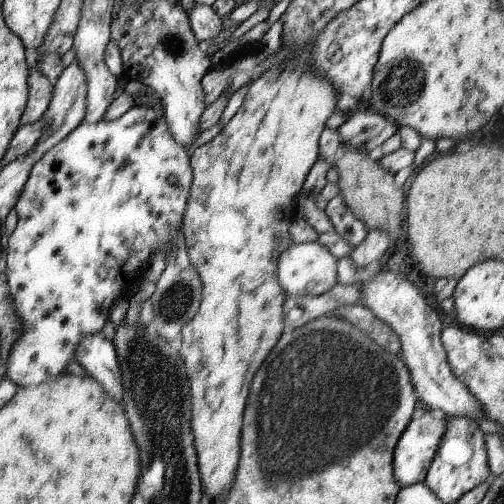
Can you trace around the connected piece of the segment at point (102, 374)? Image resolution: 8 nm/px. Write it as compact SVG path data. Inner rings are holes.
M102 331L84 336L76 348L74 358L86 370L87 375L110 390L108 394L116 398L116 402L122 401L123 372L120 370L119 353L116 352L113 340L108 340Z

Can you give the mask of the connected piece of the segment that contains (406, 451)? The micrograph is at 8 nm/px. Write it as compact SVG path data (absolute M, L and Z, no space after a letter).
M430 410L424 412L420 418L410 421L410 424L401 433L396 452L394 452L394 474L396 474L396 480L400 482L401 488L424 483L425 475L444 432L446 432L445 416Z

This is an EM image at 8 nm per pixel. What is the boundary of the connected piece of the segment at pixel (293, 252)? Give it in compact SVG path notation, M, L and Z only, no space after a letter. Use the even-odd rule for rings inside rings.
M316 242L294 244L280 255L279 283L287 296L320 296L336 286L337 258Z

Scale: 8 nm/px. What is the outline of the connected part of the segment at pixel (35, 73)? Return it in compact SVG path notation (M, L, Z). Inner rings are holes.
M33 63L32 70L28 74L27 108L24 108L24 115L20 118L20 127L34 124L42 119L52 100L52 86L50 80Z

